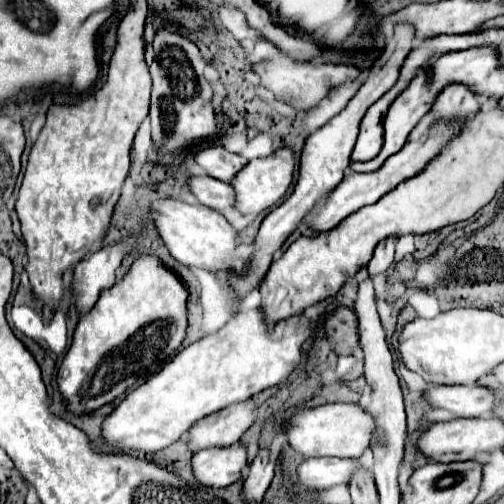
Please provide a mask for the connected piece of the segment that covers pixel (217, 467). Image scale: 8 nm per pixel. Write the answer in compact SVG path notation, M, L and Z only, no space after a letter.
M233 444L227 448L209 448L193 456L193 476L201 486L225 488L239 480L241 470L247 466L245 446Z

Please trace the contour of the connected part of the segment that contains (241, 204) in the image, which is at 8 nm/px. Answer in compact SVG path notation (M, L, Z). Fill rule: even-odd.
M281 148L267 158L251 160L245 168L241 168L237 172L237 178L233 178L233 182L231 182L231 186L237 194L235 210L241 214L261 214L263 210L275 206L285 196L285 192L293 180L293 168L295 168L295 160L293 160L293 152L289 148Z

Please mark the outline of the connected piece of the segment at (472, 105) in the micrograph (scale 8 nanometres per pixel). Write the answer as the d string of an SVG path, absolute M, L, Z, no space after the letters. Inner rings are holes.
M463 84L447 86L433 104L433 122L465 122L479 110L477 96Z

